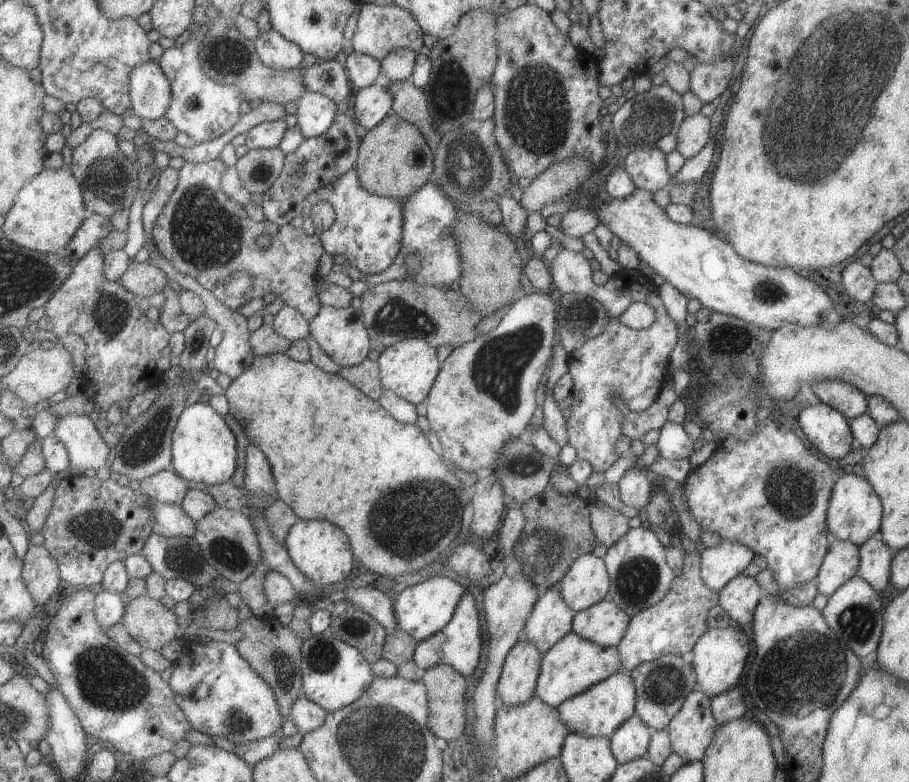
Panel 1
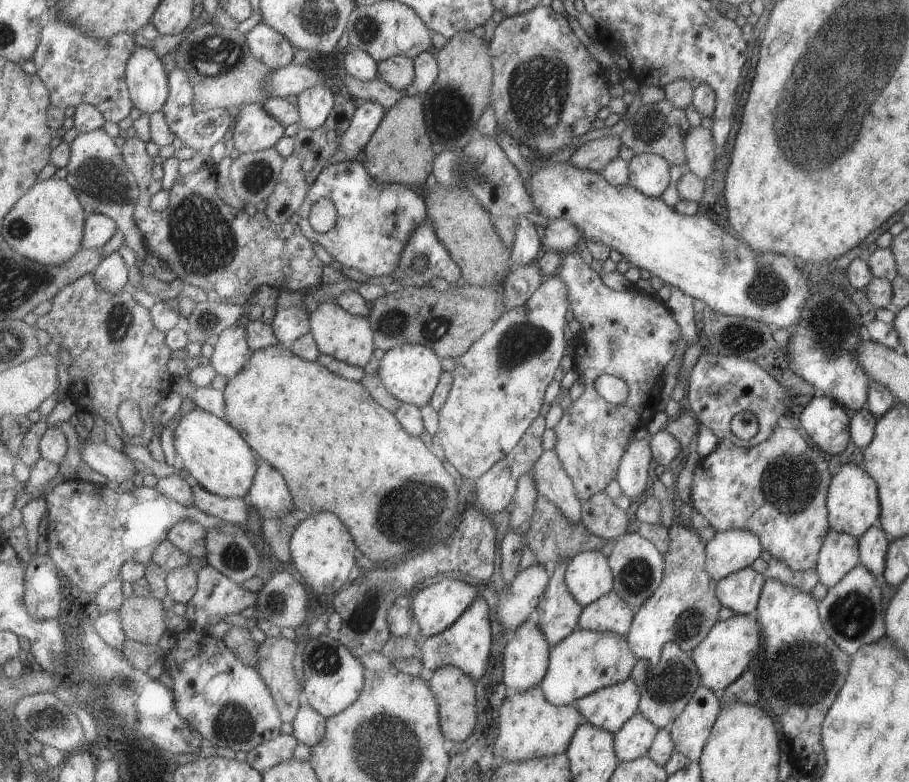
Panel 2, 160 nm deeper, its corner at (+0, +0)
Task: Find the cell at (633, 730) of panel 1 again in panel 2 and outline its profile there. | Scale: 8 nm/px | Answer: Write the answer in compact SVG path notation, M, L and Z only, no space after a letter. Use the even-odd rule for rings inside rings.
M637 712L613 735L615 756L619 761L632 761L647 756L658 728Z

